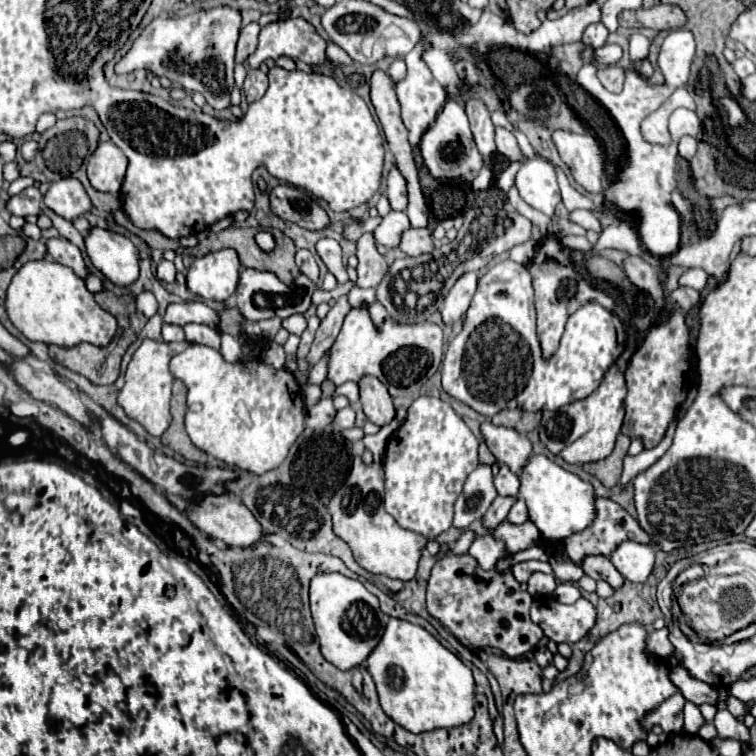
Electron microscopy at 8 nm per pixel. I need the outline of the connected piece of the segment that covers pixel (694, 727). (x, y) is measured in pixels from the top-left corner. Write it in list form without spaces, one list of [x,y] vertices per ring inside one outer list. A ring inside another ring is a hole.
[[[688,701],[684,705],[684,731],[690,735],[696,735],[702,725],[704,725],[704,717],[702,717],[700,709]]]

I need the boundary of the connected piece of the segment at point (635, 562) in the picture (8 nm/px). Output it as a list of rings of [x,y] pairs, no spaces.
[[[624,541],[612,551],[610,561],[624,579],[644,583],[654,567],[654,549],[636,541]]]

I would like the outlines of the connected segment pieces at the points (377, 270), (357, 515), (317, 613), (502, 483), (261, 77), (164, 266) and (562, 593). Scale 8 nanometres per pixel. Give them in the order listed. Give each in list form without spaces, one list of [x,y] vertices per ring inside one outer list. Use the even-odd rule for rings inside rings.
[[[364,233],[358,243],[358,279],[356,279],[356,285],[366,289],[366,287],[378,287],[378,283],[382,281],[388,265],[384,261],[384,257],[378,253],[376,249],[376,241],[374,241],[374,235],[372,233]]]
[[[356,457],[346,483],[330,499],[328,511],[334,521],[334,533],[350,545],[360,567],[374,575],[386,575],[400,581],[410,581],[416,575],[426,537],[402,529],[396,519],[384,511],[384,471],[380,463],[364,465],[362,459]]]
[[[318,573],[312,579],[310,609],[324,659],[342,671],[366,661],[370,651],[380,643],[388,621],[388,615],[380,611],[378,597],[372,595],[358,579],[348,579],[342,573]]]
[[[500,465],[500,471],[494,477],[494,485],[498,489],[498,495],[516,495],[520,489],[520,479],[508,469],[508,465]]]
[[[250,69],[248,75],[246,75],[246,81],[244,81],[246,101],[254,103],[254,101],[262,99],[266,89],[268,89],[268,77],[266,77],[266,73],[262,73],[260,69]]]
[[[162,259],[162,261],[158,263],[158,271],[156,271],[156,277],[158,277],[160,281],[172,283],[172,281],[176,279],[176,267],[174,267],[174,263],[172,263],[172,261],[166,261],[166,259]]]
[[[560,583],[556,587],[556,599],[560,603],[574,603],[578,601],[582,595],[580,595],[580,589],[574,585],[574,583]]]

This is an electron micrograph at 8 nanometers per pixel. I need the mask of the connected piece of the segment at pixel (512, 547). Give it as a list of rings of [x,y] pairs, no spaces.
[[[504,521],[494,529],[494,535],[506,543],[506,549],[510,553],[522,551],[522,549],[530,547],[532,543],[540,541],[538,527],[532,521],[526,521],[522,525],[512,525],[512,523]]]

